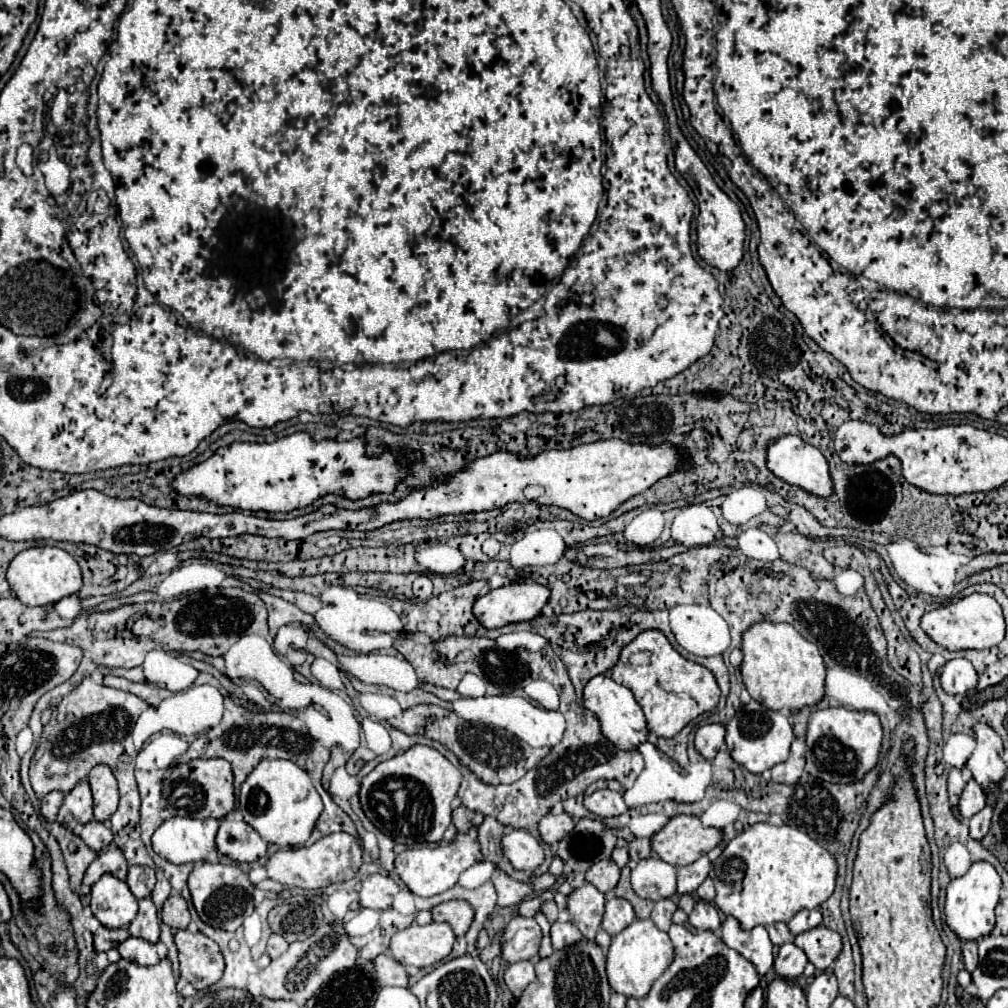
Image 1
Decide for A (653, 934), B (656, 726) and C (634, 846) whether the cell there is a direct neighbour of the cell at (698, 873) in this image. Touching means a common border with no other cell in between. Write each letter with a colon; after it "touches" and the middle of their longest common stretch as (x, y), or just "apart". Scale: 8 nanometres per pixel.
A: apart
B: apart
C: apart

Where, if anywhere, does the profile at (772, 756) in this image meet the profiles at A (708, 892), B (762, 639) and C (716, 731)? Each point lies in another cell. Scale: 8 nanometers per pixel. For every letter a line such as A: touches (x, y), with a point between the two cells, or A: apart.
A: apart
B: touches (767, 707)
C: touches (725, 732)

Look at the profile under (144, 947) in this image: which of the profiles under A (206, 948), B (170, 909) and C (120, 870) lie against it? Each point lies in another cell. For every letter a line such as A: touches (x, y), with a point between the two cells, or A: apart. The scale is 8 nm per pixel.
A: apart
B: apart
C: apart

